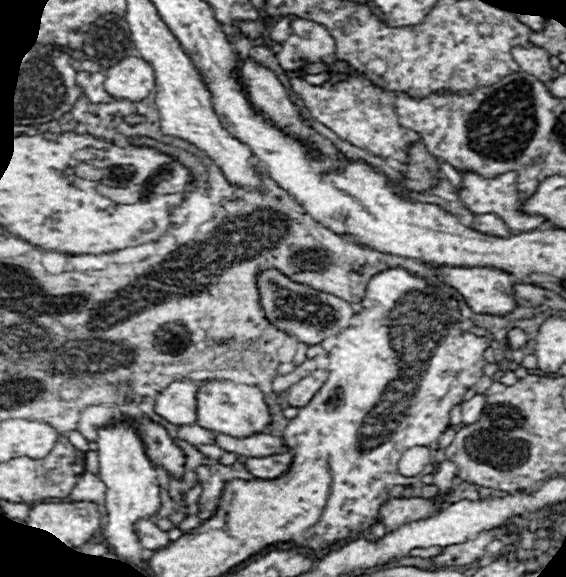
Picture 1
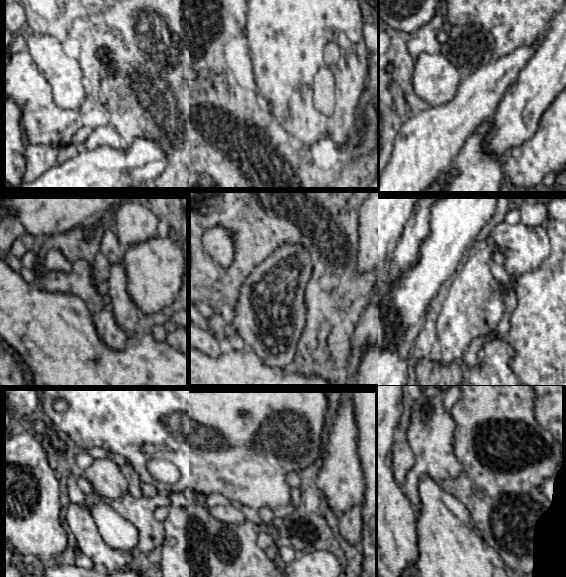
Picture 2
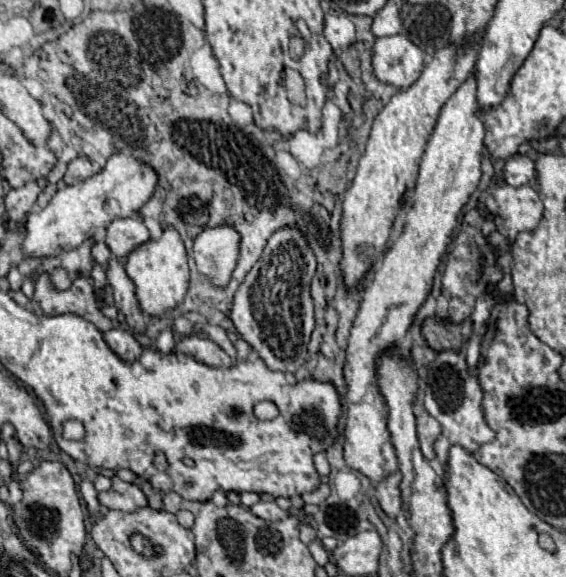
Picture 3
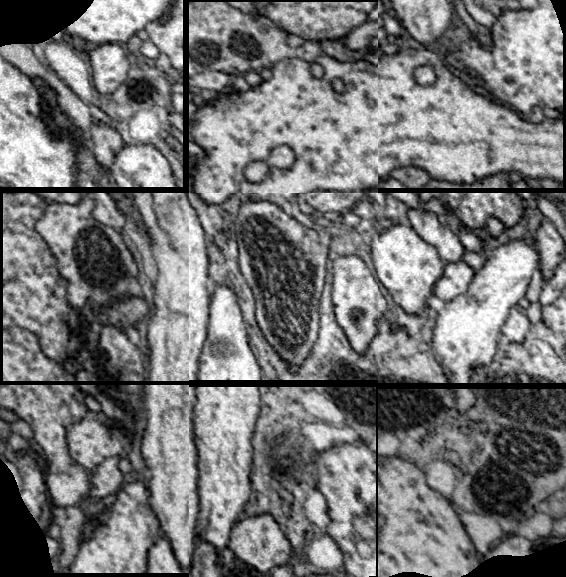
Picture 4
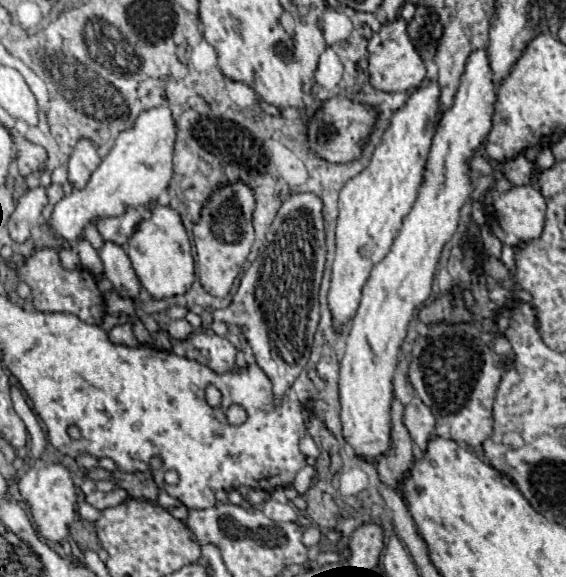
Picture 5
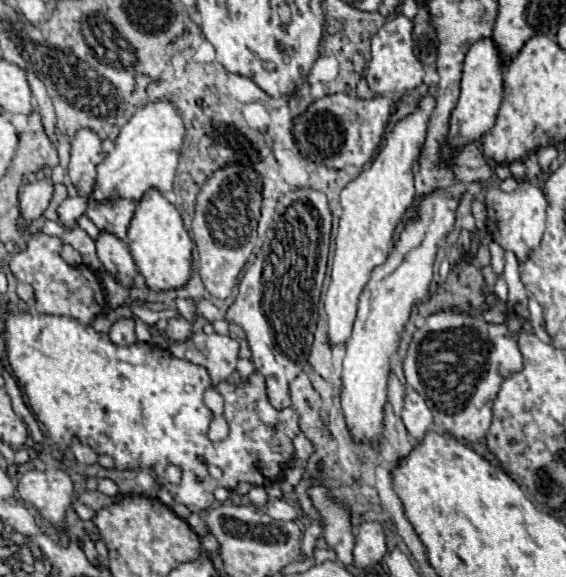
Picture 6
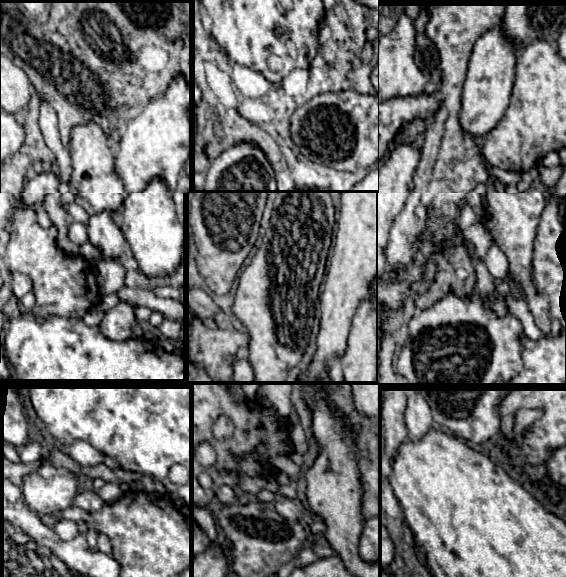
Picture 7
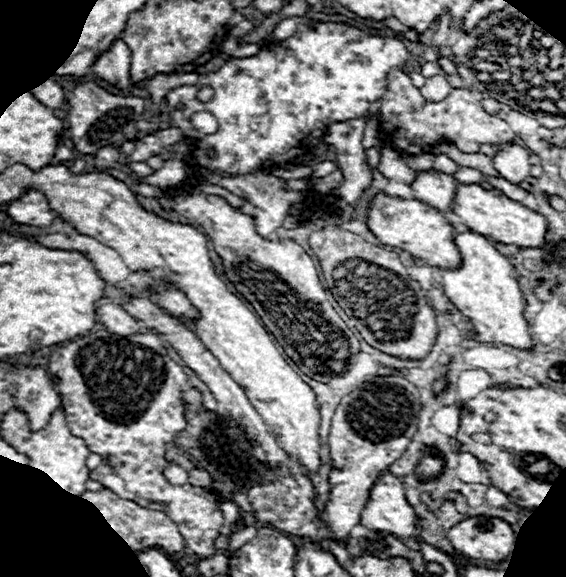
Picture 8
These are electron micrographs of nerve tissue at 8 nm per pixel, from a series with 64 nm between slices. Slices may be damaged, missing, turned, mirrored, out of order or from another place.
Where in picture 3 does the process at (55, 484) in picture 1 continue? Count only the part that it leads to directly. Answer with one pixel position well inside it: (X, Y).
(22, 162)

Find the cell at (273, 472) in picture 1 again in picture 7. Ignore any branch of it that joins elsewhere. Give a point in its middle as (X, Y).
(118, 325)

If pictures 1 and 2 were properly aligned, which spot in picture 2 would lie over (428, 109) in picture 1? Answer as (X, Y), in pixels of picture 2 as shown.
(498, 378)

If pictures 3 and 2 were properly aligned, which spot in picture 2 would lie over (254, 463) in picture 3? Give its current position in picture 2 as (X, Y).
(225, 465)

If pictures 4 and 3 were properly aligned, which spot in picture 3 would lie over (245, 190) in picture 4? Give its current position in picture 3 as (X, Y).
(282, 396)

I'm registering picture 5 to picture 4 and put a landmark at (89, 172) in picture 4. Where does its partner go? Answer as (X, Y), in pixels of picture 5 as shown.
(418, 460)

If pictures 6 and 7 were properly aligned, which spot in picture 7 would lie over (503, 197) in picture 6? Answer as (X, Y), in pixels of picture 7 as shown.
(501, 195)

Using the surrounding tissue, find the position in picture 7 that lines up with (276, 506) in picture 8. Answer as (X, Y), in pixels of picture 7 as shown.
(461, 167)

